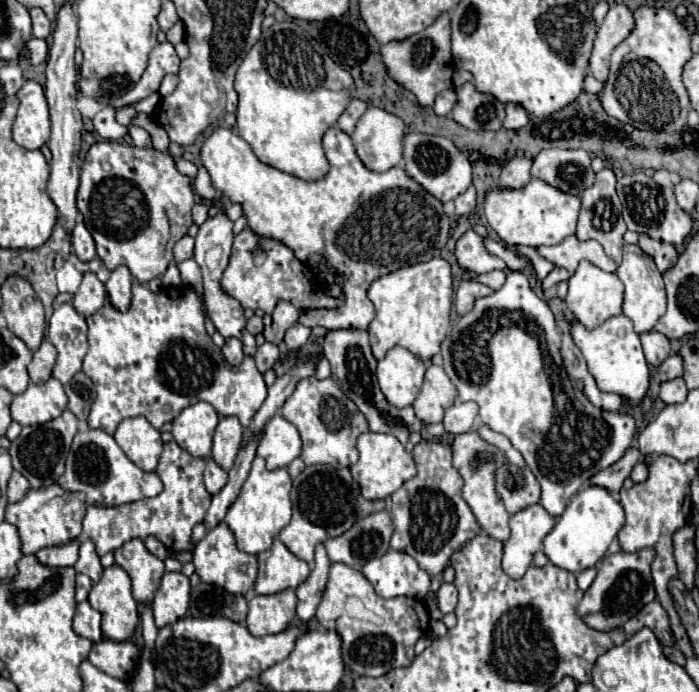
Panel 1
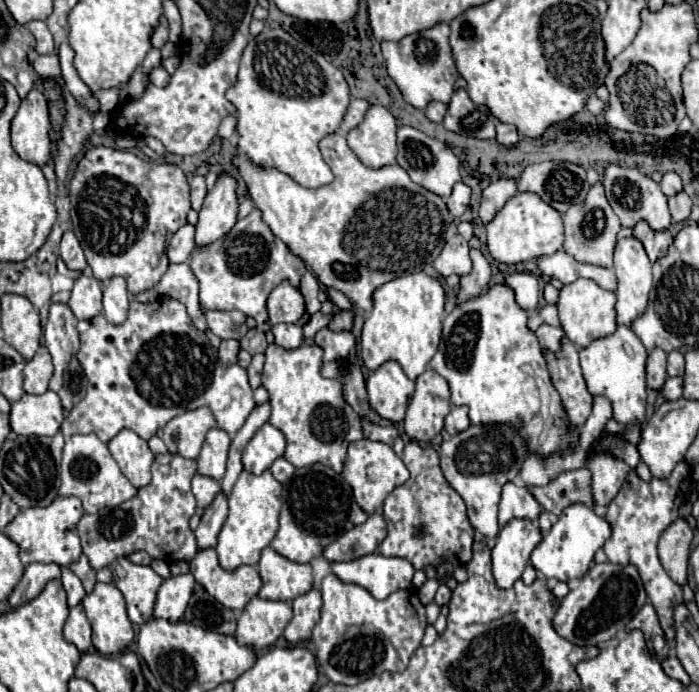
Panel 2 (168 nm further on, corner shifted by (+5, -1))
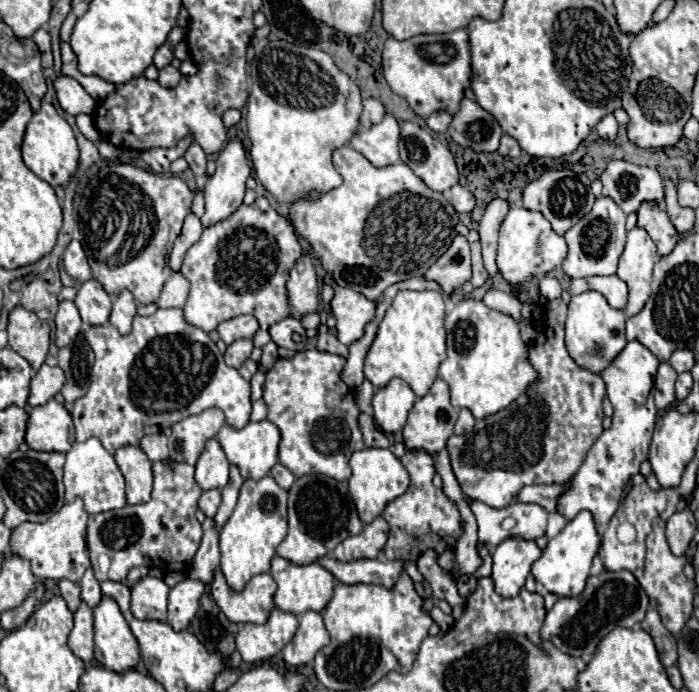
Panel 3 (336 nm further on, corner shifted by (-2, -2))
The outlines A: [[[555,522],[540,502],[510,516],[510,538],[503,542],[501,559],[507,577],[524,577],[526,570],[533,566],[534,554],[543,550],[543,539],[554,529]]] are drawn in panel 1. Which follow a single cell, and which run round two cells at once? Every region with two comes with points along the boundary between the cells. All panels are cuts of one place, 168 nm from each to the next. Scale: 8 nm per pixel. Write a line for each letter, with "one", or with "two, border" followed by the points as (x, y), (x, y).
A: one

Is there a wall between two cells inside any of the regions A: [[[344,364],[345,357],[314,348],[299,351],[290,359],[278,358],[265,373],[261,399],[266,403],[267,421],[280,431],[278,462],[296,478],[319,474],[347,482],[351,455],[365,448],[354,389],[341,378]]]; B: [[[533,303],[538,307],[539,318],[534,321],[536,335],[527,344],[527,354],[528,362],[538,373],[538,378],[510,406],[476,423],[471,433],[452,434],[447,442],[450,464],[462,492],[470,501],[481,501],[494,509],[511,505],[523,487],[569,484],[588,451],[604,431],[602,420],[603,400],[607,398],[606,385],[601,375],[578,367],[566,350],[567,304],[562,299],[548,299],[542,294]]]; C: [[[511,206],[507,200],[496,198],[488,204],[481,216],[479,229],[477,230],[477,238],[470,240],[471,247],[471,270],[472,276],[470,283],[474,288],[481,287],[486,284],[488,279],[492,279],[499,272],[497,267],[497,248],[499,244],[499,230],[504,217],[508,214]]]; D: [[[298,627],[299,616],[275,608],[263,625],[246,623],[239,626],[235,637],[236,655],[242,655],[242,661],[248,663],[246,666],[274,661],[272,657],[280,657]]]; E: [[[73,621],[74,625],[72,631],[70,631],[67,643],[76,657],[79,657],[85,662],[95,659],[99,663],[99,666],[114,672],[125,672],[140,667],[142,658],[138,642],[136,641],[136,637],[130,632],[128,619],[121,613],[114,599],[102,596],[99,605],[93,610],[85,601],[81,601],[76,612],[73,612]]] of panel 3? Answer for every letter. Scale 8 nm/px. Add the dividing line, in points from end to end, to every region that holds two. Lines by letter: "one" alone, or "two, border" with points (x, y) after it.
A: one
B: one
C: two, border (476, 238), (480, 241), (482, 264), (489, 278)
D: one
E: two, border (93, 610), (93, 634), (93, 658)

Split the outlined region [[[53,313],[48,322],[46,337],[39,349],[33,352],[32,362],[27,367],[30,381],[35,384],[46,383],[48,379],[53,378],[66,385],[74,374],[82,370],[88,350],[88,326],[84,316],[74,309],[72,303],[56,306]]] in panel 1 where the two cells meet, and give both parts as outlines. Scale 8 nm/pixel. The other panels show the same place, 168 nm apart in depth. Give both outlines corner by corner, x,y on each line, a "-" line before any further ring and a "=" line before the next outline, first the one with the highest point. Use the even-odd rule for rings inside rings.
72,303
56,306
53,313
46,332
47,340
58,353
52,378
66,385
83,368
88,350
88,326
=
45,337
42,340
42,344
39,345
39,349
33,352
32,362
28,364
27,371
30,381
35,384
41,384
52,378
57,356
56,348

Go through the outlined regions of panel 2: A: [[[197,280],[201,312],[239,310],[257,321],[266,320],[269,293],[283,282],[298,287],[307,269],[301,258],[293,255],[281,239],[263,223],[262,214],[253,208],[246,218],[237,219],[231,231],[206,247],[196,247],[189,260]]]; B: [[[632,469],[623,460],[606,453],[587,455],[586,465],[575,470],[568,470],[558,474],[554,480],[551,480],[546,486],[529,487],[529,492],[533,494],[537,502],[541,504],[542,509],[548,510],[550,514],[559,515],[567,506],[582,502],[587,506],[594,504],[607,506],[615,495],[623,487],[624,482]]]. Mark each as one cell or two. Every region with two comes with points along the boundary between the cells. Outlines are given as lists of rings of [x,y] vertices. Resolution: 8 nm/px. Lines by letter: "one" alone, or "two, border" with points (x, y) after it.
A: one
B: two, border (586, 465), (591, 474), (591, 487), (594, 498)

